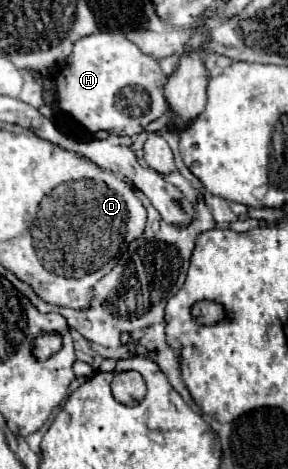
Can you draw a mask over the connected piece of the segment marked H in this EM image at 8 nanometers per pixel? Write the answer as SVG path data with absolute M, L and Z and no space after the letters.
M102 31L92 33L90 37L82 37L74 43L74 49L66 63L56 73L56 99L62 111L70 113L82 127L90 133L100 129L108 131L110 135L124 135L136 137L144 131L144 127L166 113L168 105L164 99L164 83L166 73L160 69L158 59L142 53L122 31Z

